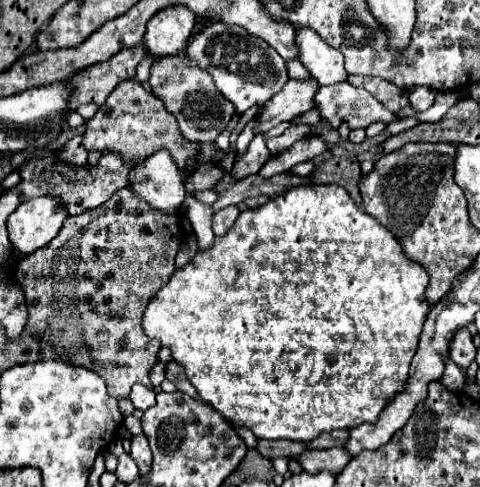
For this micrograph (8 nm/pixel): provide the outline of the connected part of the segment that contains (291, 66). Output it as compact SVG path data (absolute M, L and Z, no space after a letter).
M293 58L293 60L287 60L287 74L289 74L289 78L307 78L309 76L309 72L303 68L303 64L297 60L297 58Z

